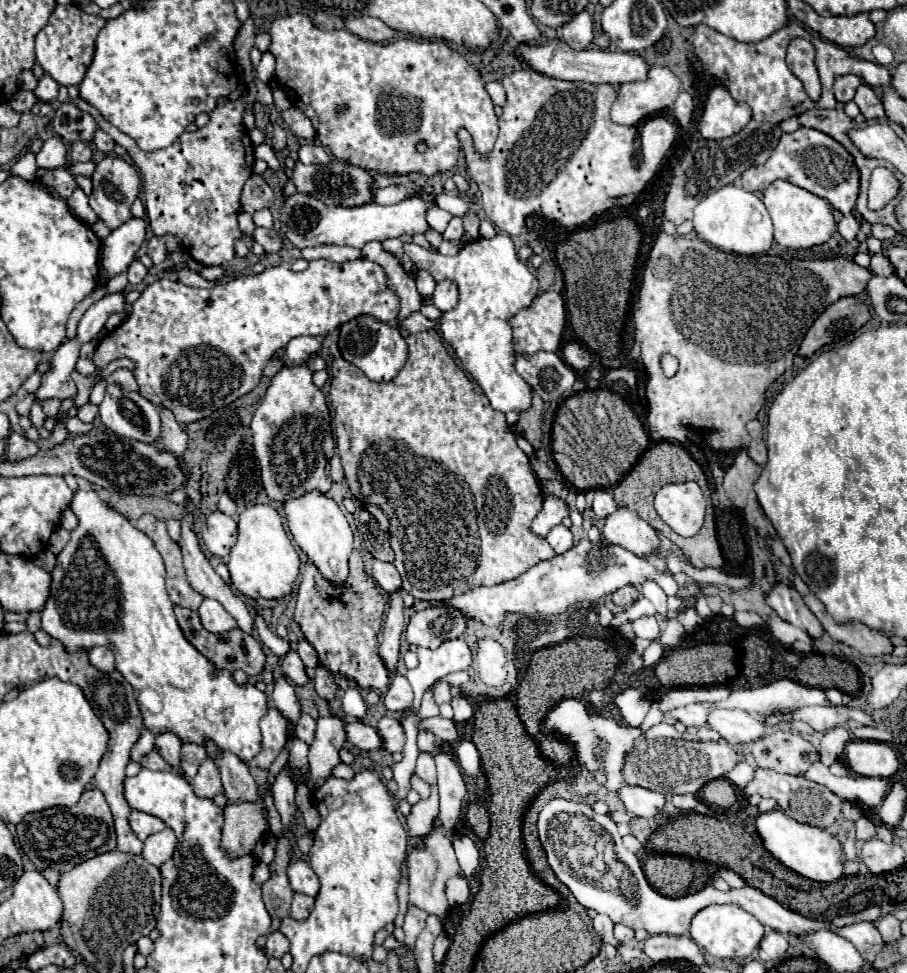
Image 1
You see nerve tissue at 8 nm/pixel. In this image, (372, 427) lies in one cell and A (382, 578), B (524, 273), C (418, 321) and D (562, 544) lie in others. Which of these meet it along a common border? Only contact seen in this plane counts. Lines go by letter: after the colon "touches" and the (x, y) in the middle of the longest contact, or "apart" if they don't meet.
A: touches (399, 574)
B: touches (489, 402)
C: touches (423, 330)
D: touches (549, 545)

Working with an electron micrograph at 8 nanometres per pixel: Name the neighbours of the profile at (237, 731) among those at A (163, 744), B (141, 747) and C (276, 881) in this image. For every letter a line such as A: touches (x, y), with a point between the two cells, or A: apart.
A: touches (171, 732)
B: touches (150, 731)
C: apart

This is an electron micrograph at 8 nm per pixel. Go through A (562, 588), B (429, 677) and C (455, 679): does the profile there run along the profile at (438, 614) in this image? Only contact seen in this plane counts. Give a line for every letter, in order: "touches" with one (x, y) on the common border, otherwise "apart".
A: touches (453, 609)
B: touches (440, 644)
C: apart

